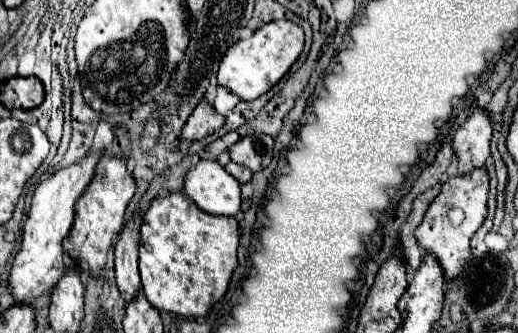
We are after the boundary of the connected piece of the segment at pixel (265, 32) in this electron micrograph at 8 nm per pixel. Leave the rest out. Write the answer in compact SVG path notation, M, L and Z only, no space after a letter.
M290 20L268 22L258 28L248 40L236 42L224 54L218 68L218 84L240 96L240 100L254 100L266 94L298 60L304 48L304 30Z

